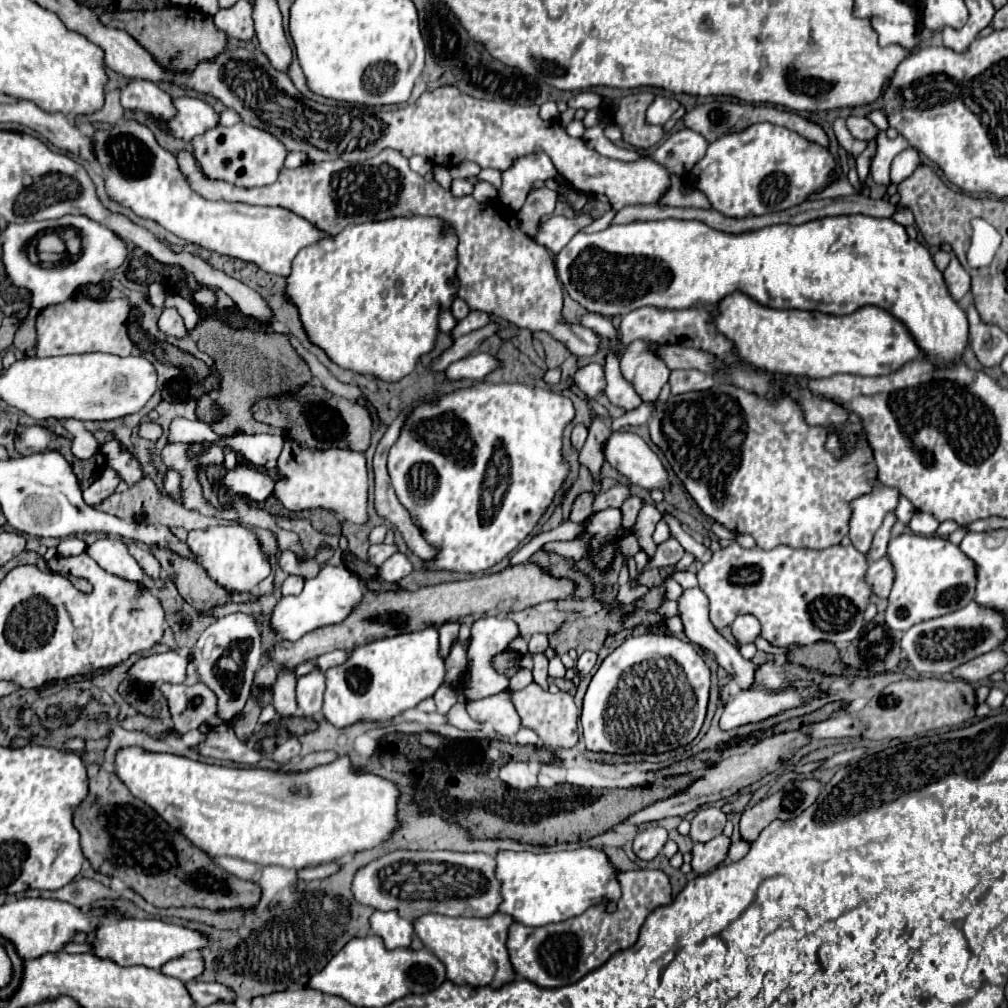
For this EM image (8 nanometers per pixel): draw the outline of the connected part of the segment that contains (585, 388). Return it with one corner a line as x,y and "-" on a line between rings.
587,364
583,368
579,368
573,374
573,382
575,386
587,396
587,398
595,398
597,392
601,392
605,388
605,376
603,376
603,366
601,364

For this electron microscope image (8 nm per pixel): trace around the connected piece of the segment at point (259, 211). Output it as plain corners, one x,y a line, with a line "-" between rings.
127,120
115,124
111,130
95,132
93,140
97,162
107,176
105,186
109,196
131,208
137,216
155,220
187,242
195,242
225,256
253,262
269,274
287,278
287,274
291,274
291,262
301,248
329,238
327,232
285,208
229,204
201,198
183,180
181,172
177,170
175,156
163,150
153,138
153,132
137,120

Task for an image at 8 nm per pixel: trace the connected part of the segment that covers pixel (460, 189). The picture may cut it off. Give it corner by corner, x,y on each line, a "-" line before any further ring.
453,180
451,184
451,194
453,196
465,196
473,192
473,184
469,180

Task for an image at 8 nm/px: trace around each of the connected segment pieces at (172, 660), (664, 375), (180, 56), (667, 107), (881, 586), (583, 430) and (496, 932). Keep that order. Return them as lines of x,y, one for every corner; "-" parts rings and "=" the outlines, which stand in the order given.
163,652
163,654
151,654
139,658
127,670
127,676
159,686
163,682
171,682
171,684
185,682
185,672
187,672
187,658
179,656
177,652
=
635,340
621,356
621,372
635,386
641,400
655,400
671,374
671,370
659,362
659,354
655,354
651,346
655,344
=
169,6
163,10
137,10
137,12
103,12
101,22
109,28
129,32
153,58
169,70
193,70
197,62
215,58
223,52
227,36
213,24
209,14
191,6
=
657,96
657,98
651,102
651,106
647,108
645,122
647,122
647,124
663,126
677,108
679,108
679,102
677,102
677,100
665,98
665,96
=
883,556
879,562
871,562
867,570
867,582
873,586
873,594
887,598
891,592
891,586
895,582
895,570
891,566
891,560
=
577,424
575,428
573,428
573,434
571,434
571,444
573,444
573,450
581,450
583,448
583,444
585,444
585,438
587,438
587,426
583,426
583,424
=
497,912
491,918
449,918
427,914
415,920
415,932
423,944
445,964
447,978
455,984
501,988
515,980
515,970
507,954
507,934
513,918

